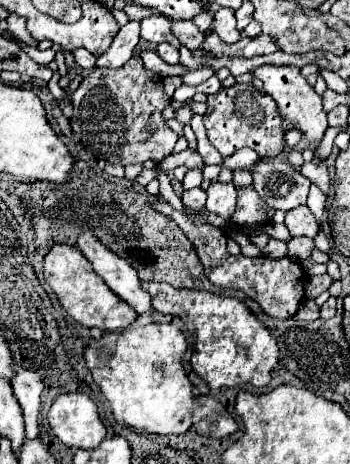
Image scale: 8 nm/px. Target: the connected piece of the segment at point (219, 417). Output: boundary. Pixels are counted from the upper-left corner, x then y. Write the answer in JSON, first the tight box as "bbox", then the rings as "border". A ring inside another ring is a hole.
{"bbox":[86,323,238,439],"border":[[[150,323],[144,327],[128,327],[120,333],[104,333],[102,339],[94,341],[86,347],[86,365],[92,373],[94,383],[102,389],[104,397],[112,407],[112,415],[118,425],[130,427],[138,433],[160,433],[160,435],[182,435],[193,427],[199,435],[212,439],[229,436],[238,430],[238,426],[226,409],[208,395],[194,396],[182,359],[188,349],[186,335],[172,323]]]}

